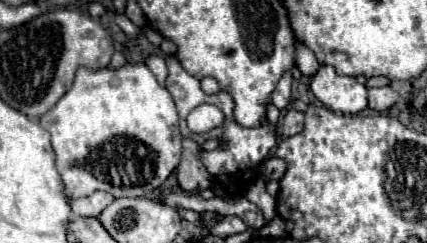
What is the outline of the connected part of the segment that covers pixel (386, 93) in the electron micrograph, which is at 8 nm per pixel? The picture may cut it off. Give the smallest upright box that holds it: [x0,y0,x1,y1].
[369,85,399,111]

